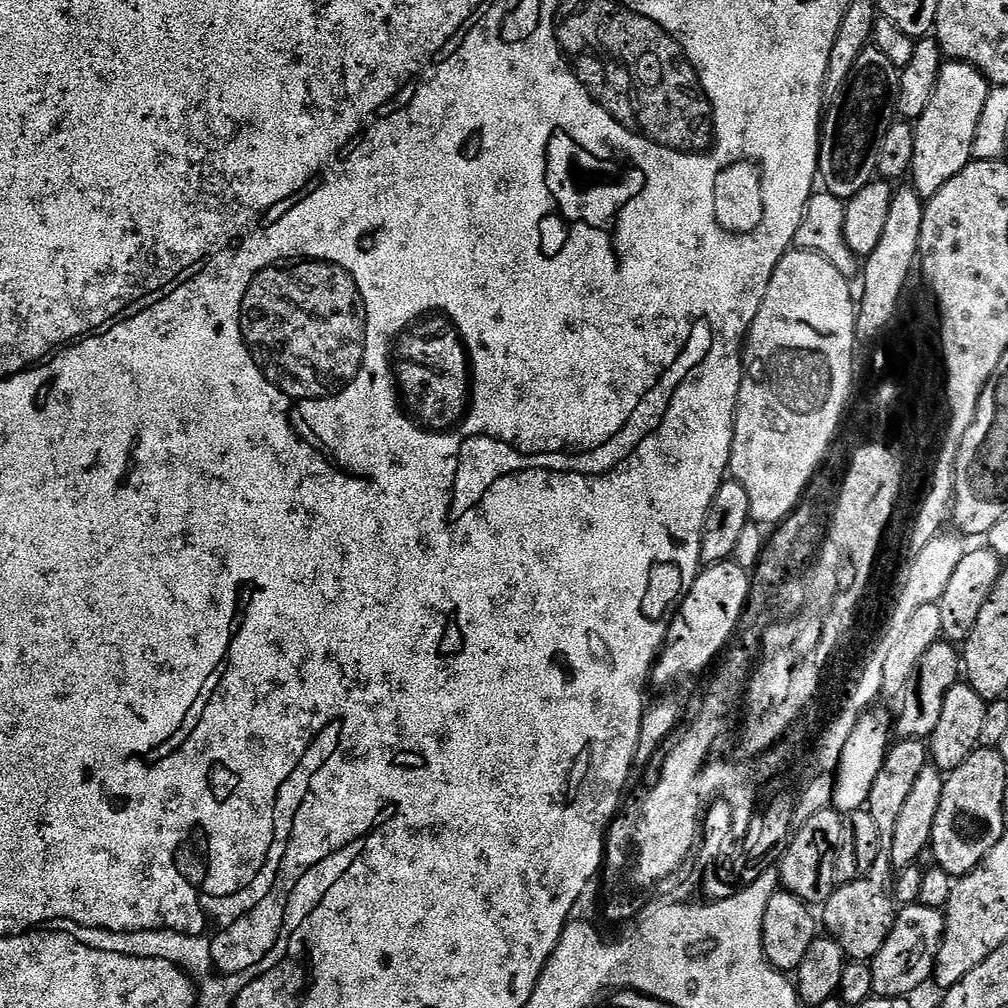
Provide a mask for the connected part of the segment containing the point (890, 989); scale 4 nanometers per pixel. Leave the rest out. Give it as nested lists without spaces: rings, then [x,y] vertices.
[[[919,902],[901,907],[895,913],[892,929],[882,942],[882,950],[872,961],[872,994],[886,998],[908,998],[915,988],[931,981],[936,967],[936,955],[944,937],[944,913]]]

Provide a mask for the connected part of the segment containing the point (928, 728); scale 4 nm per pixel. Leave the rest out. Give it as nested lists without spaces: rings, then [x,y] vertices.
[[[947,642],[930,646],[930,650],[926,650],[926,654],[918,658],[918,666],[914,666],[914,671],[910,673],[910,678],[899,697],[900,709],[897,710],[896,716],[894,712],[894,732],[899,739],[924,740],[931,737],[934,726],[938,726],[946,690],[950,690],[950,686],[958,682],[961,668],[962,660],[957,649]]]

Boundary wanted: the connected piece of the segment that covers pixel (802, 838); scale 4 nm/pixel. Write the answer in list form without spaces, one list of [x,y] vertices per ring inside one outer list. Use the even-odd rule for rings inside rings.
[[[829,806],[818,813],[805,825],[795,829],[792,841],[780,860],[778,871],[783,891],[792,892],[809,906],[823,905],[830,898],[836,882],[836,847],[842,838],[842,822],[844,816]]]

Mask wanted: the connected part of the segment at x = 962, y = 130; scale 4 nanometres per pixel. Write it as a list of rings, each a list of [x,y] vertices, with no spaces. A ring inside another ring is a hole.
[[[948,60],[941,65],[929,104],[914,124],[910,184],[921,198],[938,194],[938,190],[942,190],[942,186],[946,186],[946,182],[950,182],[950,178],[958,175],[973,159],[974,134],[989,91],[987,78],[973,64]]]

